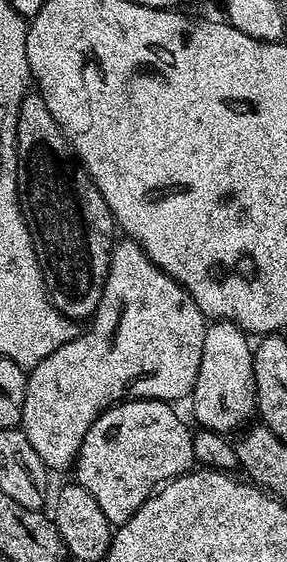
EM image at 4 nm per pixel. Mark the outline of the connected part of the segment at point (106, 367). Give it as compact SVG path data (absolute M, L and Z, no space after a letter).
M130 239L122 240L116 240L112 244L111 266L105 279L101 303L95 308L95 315L89 321L91 330L88 333L80 332L69 343L57 347L57 351L53 351L53 355L41 359L41 363L37 363L27 373L27 390L25 391L25 403L23 404L21 430L28 437L29 443L33 445L33 450L39 453L40 459L51 471L55 471L55 469L70 470L74 466L75 460L79 458L81 443L85 443L85 435L89 431L89 427L112 405L117 405L124 399L154 399L168 403L178 402L178 397L186 398L190 394L199 374L199 368L201 367L201 324L199 325L199 321L204 320L203 313L197 307L195 300L187 294L186 289L182 285L178 285L168 273L158 269L149 259L149 255L145 255L145 251L138 243Z

